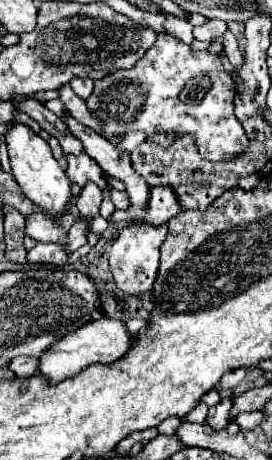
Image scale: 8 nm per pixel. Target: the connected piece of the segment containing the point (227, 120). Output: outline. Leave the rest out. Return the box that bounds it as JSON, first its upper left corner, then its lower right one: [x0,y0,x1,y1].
[87,34,247,160]

